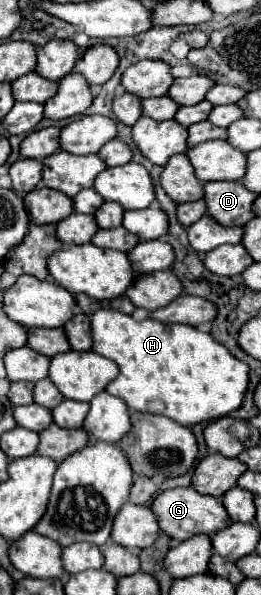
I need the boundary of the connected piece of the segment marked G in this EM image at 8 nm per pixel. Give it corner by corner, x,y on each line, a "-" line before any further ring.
186,487
186,489
168,489
168,491
162,491
154,503
152,503
152,511
158,519
158,525
160,525
160,531
166,533
170,539
176,539
176,541
186,541
190,539
192,535
214,535
216,531
220,529
226,529
232,521
222,505
220,499
216,497
210,497
210,495
200,495
198,491

